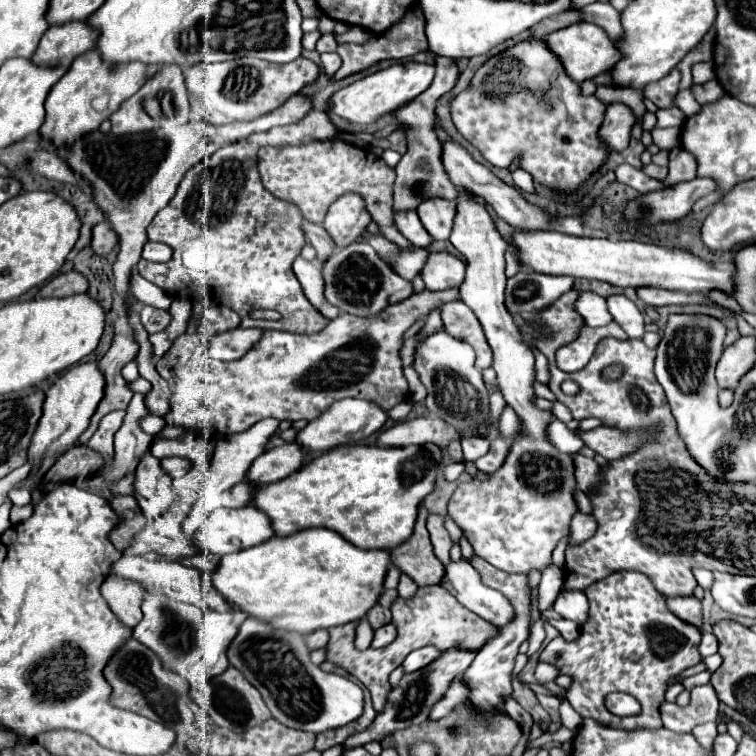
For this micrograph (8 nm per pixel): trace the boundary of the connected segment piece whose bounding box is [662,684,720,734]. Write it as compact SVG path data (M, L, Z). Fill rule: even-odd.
M710 684L696 686L690 692L690 704L674 708L674 712L662 712L662 724L668 730L688 734L694 726L714 722L718 718L718 696Z

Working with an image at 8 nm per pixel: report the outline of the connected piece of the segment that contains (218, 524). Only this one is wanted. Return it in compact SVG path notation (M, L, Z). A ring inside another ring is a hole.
M244 506L244 508L238 508L238 510L218 508L208 516L208 520L194 534L194 542L196 542L196 548L200 552L212 552L212 554L218 554L218 556L256 546L256 544L260 544L268 538L272 538L270 520L268 520L266 514L262 514L254 506Z

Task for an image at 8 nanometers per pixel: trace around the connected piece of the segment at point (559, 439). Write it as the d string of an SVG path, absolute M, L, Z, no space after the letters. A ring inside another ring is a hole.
M552 420L546 428L546 436L548 436L548 442L558 450L558 452L568 452L568 454L574 454L578 452L584 444L580 442L580 438L576 438L576 434L572 434L564 422L560 420Z

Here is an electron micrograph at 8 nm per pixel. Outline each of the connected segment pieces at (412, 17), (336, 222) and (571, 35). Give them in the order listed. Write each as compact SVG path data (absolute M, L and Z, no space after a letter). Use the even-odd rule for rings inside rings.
M414 6L412 10L408 10L404 14L404 18L394 24L388 32L384 34L376 34L372 40L368 40L366 44L338 44L338 54L342 56L342 66L340 70L334 74L336 80L356 74L360 70L366 70L370 66L374 66L380 60L398 60L398 58L406 58L406 56L414 56L418 52L426 52L428 44L426 44L426 34L424 34L424 14L420 10L420 6Z
M344 194L330 208L324 218L324 228L334 238L338 248L352 244L370 224L366 202L360 194Z
M578 22L578 24L566 26L562 30L556 30L556 32L548 34L544 38L544 42L546 42L548 50L552 50L552 54L556 54L556 58L562 62L566 74L578 84L588 78L594 78L602 72L610 72L614 68L614 64L620 60L620 52L616 50L610 36L590 22Z

